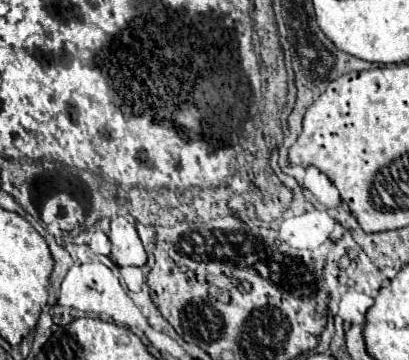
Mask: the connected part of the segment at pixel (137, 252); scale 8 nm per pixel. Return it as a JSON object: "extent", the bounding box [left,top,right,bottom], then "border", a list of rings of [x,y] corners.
{"extent":[110,217,146,267],"border":[[[114,217],[110,225],[110,243],[112,243],[112,253],[110,259],[118,267],[142,267],[146,263],[146,251],[142,247],[142,241],[136,233],[134,223],[130,223],[126,217]]]}

